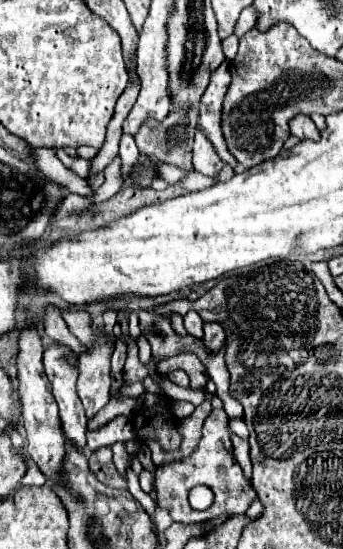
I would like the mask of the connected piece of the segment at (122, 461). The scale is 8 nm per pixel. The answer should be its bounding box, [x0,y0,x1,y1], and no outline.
[110,443,130,475]

